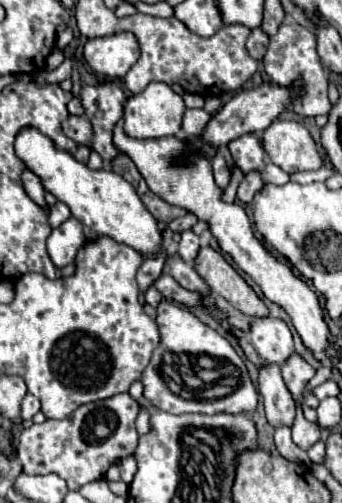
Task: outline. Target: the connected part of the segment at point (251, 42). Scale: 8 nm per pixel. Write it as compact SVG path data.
M254 28L250 38L248 38L246 48L254 60L262 60L264 52L266 52L266 44L268 44L268 36L260 28Z

